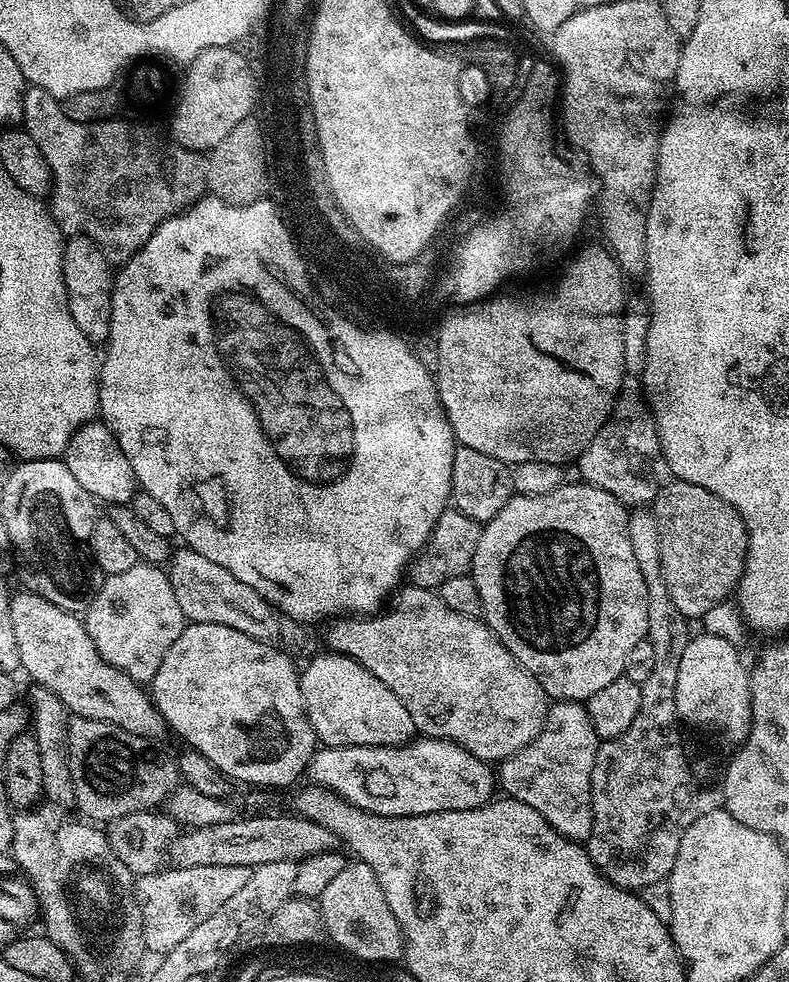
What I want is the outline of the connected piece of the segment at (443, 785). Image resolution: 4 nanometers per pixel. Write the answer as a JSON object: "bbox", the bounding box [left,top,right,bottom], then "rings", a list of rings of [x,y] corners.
{"bbox":[306,736,494,816],"rings":[[[432,736],[413,738],[399,748],[378,746],[342,746],[341,748],[317,747],[308,763],[306,776],[311,783],[337,792],[346,802],[376,816],[417,816],[446,810],[481,808],[493,799],[494,772],[487,763],[470,754],[453,740],[435,740]]]}

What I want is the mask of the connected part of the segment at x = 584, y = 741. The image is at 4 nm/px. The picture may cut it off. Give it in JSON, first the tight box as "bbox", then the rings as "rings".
{"bbox":[499,700,597,841],"rings":[[[574,700],[555,701],[538,738],[507,760],[499,761],[499,787],[504,787],[505,797],[534,806],[567,840],[587,841],[592,829],[592,771],[597,743],[585,705]]]}

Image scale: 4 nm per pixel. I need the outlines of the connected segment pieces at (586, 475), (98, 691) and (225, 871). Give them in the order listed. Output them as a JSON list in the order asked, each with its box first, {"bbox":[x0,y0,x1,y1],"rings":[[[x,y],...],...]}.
[{"bbox":[579,375,670,506],"rings":[[[625,375],[608,421],[580,449],[579,460],[581,481],[614,494],[626,506],[651,505],[660,487],[668,483],[670,473],[660,449],[656,419],[648,407],[639,375]]]},{"bbox":[10,591,166,741],"rings":[[[19,591],[11,593],[10,626],[14,626],[14,642],[18,642],[20,668],[28,671],[33,685],[54,690],[72,716],[110,722],[149,741],[166,732],[151,695],[100,657],[77,613],[62,610],[33,592]]]},{"bbox":[136,866,249,954],"rings":[[[170,866],[139,877],[136,880],[136,901],[142,914],[145,949],[157,954],[174,950],[178,942],[185,940],[201,922],[206,922],[222,902],[228,901],[245,884],[249,871],[246,866]]]}]

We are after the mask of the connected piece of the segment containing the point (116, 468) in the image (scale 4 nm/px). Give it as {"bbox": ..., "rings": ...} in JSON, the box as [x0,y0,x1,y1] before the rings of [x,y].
{"bbox":[62,421,137,505],"rings":[[[88,421],[80,427],[67,443],[62,459],[70,474],[81,483],[82,488],[101,503],[104,501],[109,505],[125,505],[137,491],[133,467],[130,466],[126,454],[123,454],[113,432],[103,424],[103,421]]]}

